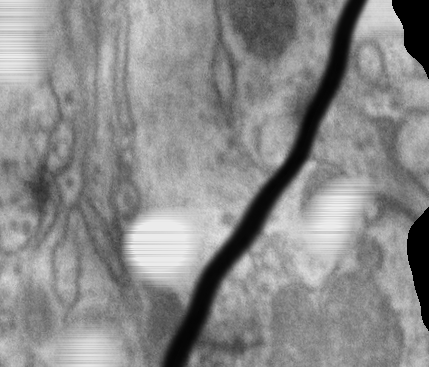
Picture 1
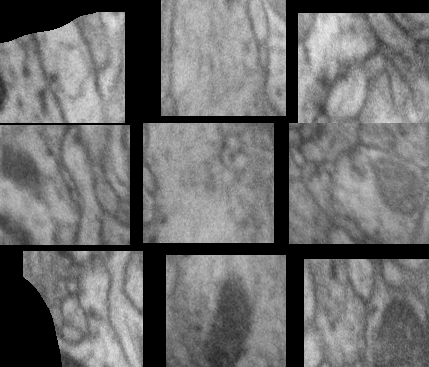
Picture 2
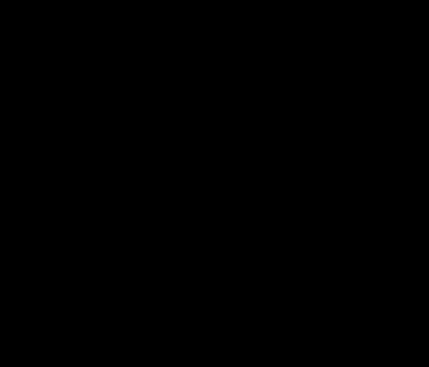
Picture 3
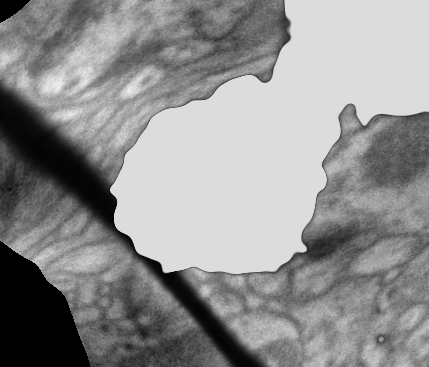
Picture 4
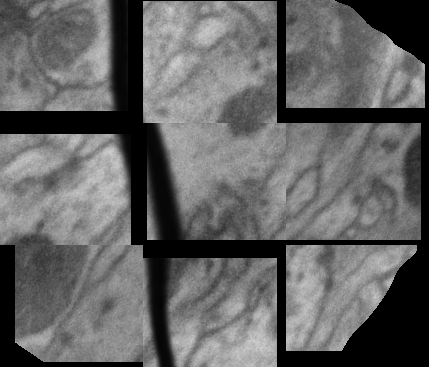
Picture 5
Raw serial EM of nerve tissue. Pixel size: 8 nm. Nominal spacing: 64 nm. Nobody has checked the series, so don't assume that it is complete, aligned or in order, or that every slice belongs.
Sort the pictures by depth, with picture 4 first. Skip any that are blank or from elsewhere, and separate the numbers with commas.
4, 1, 5, 2

